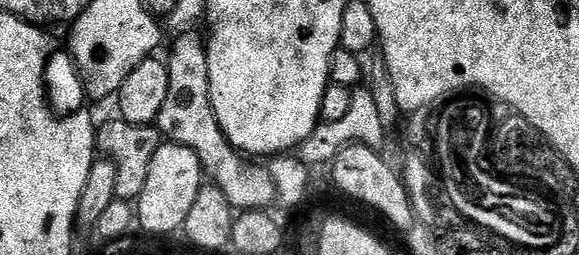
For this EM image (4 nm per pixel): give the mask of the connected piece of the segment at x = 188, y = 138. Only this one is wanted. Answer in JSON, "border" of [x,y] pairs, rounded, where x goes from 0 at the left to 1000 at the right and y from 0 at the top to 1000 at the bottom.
{"border":[[[314,129],[306,141],[290,271],[290,380],[269,471],[269,494],[280,518],[282,549],[318,569],[345,616],[354,698],[394,773],[406,831],[458,827],[472,816],[480,780],[480,745],[458,651],[444,655],[444,635],[420,616],[409,576],[390,545],[390,525],[373,475],[373,443],[363,392],[359,333],[359,224],[351,141],[337,129]]]}

